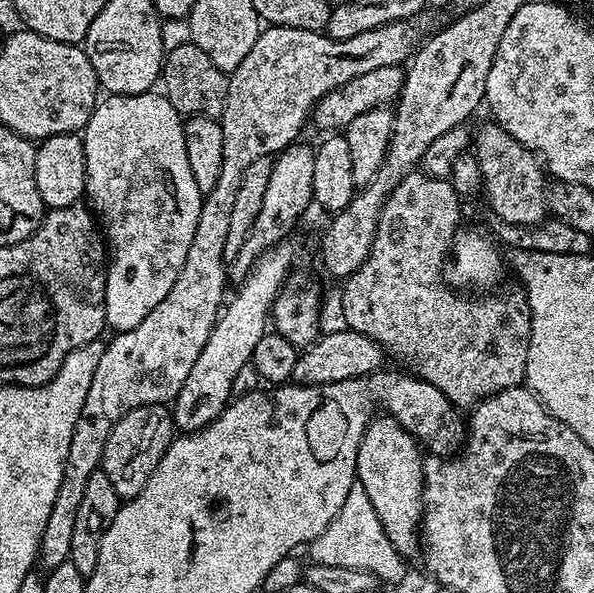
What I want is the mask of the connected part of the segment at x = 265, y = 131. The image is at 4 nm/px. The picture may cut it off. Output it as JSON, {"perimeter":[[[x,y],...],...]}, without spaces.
{"perimeter":[[[418,17],[402,19],[360,33],[357,37],[344,39],[334,39],[322,31],[270,25],[259,32],[251,52],[234,71],[229,72],[228,97],[220,120],[224,129],[224,162],[220,165],[220,178],[210,191],[205,192],[200,217],[196,221],[196,233],[192,233],[192,245],[188,245],[188,257],[184,257],[180,273],[172,289],[168,289],[168,297],[164,297],[164,301],[160,301],[160,305],[156,305],[156,309],[152,309],[152,313],[148,313],[148,317],[144,317],[136,329],[117,332],[113,336],[114,340],[106,343],[100,365],[96,365],[92,385],[88,385],[88,397],[84,397],[84,409],[80,409],[80,417],[76,417],[76,429],[72,429],[68,461],[64,461],[64,481],[60,481],[52,514],[48,516],[48,525],[44,525],[44,537],[38,546],[38,563],[44,565],[43,568],[55,567],[70,558],[72,532],[76,530],[76,509],[80,509],[88,477],[92,477],[92,473],[99,471],[102,466],[104,445],[108,445],[108,433],[116,429],[116,421],[132,413],[132,409],[140,409],[144,405],[173,404],[180,389],[184,389],[184,380],[188,378],[196,357],[200,357],[200,349],[204,349],[227,298],[228,263],[224,259],[224,245],[228,241],[228,229],[232,229],[236,193],[248,165],[252,165],[252,161],[257,161],[259,157],[277,156],[278,152],[291,146],[297,140],[294,138],[301,133],[306,119],[308,123],[311,118],[315,104],[328,92],[370,70],[405,64],[421,46],[424,37],[422,21]]]}

